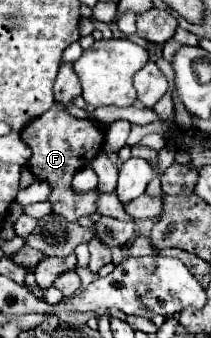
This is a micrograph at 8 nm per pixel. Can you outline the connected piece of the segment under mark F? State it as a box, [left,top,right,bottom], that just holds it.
[20,107,104,221]

